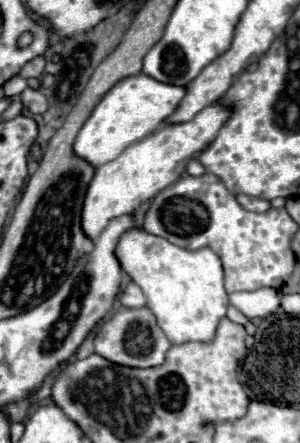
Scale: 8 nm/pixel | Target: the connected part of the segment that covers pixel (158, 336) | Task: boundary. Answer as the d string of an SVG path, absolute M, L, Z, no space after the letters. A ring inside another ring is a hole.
M140 307L140 309L120 309L110 321L106 321L94 339L94 347L98 355L102 355L112 363L144 369L162 365L172 343L160 331L152 311L148 307Z

